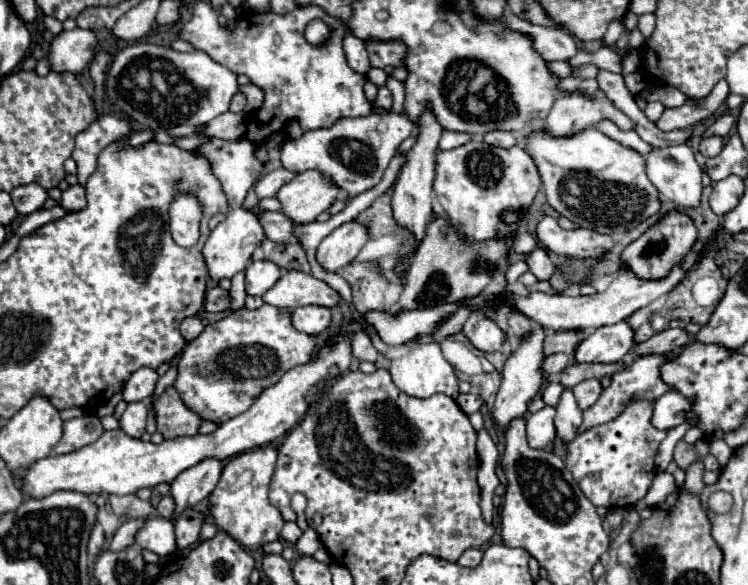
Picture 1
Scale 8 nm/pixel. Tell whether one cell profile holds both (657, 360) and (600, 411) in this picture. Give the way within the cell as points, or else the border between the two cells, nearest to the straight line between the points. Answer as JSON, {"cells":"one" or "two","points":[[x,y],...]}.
{"cells":"one","points":[[629,393],[602,415]]}

